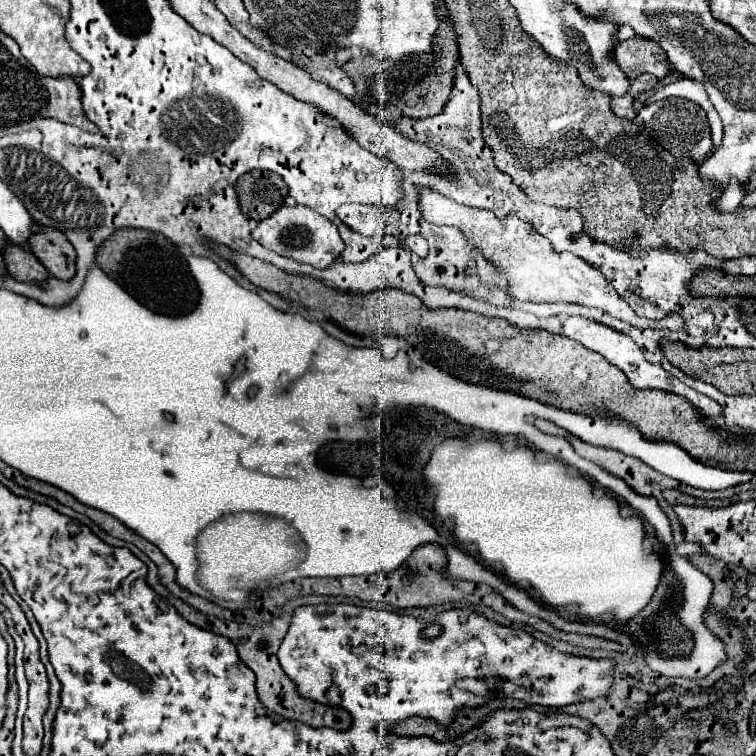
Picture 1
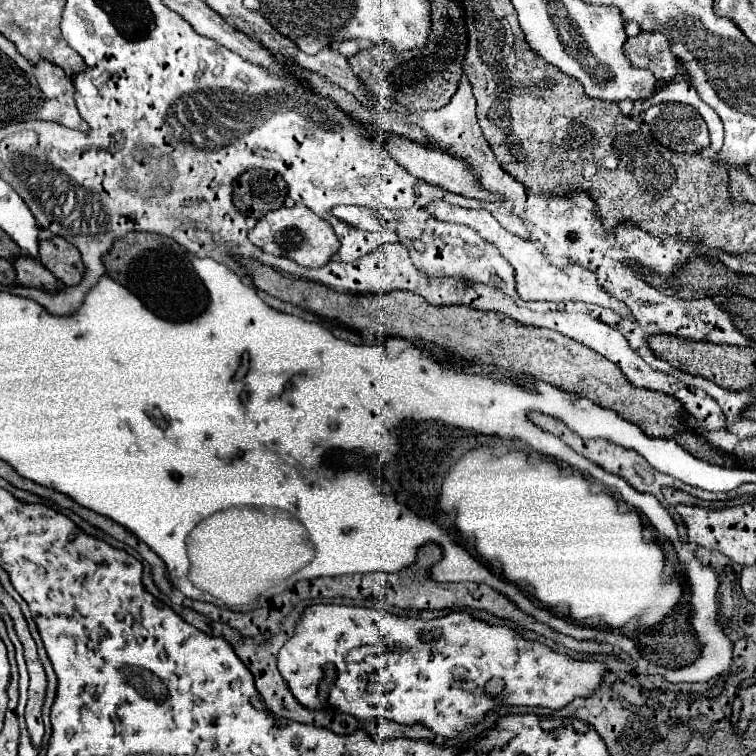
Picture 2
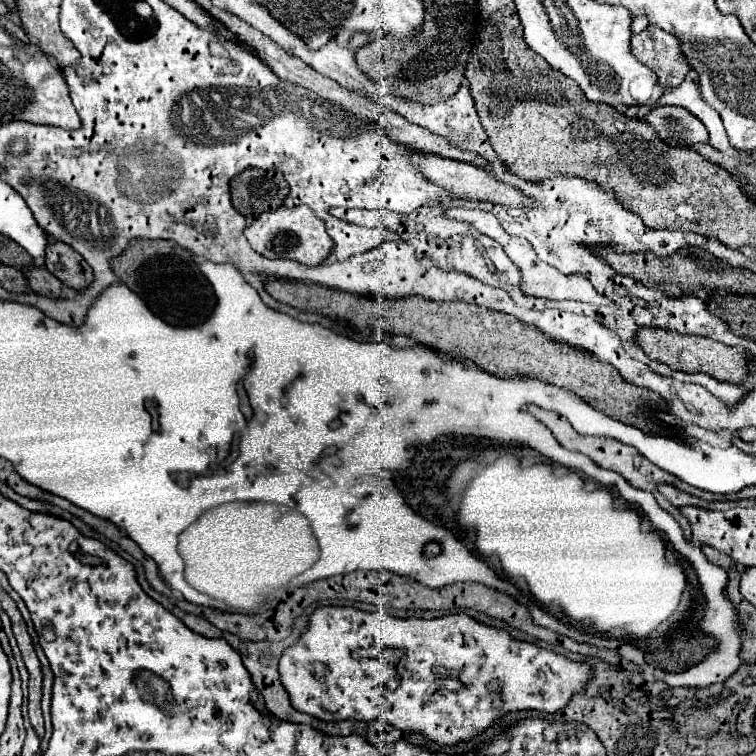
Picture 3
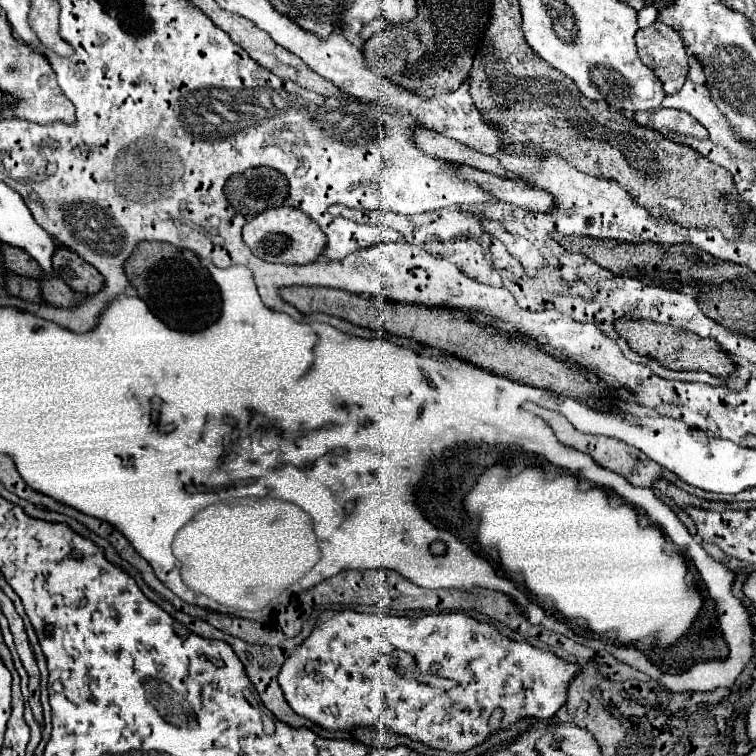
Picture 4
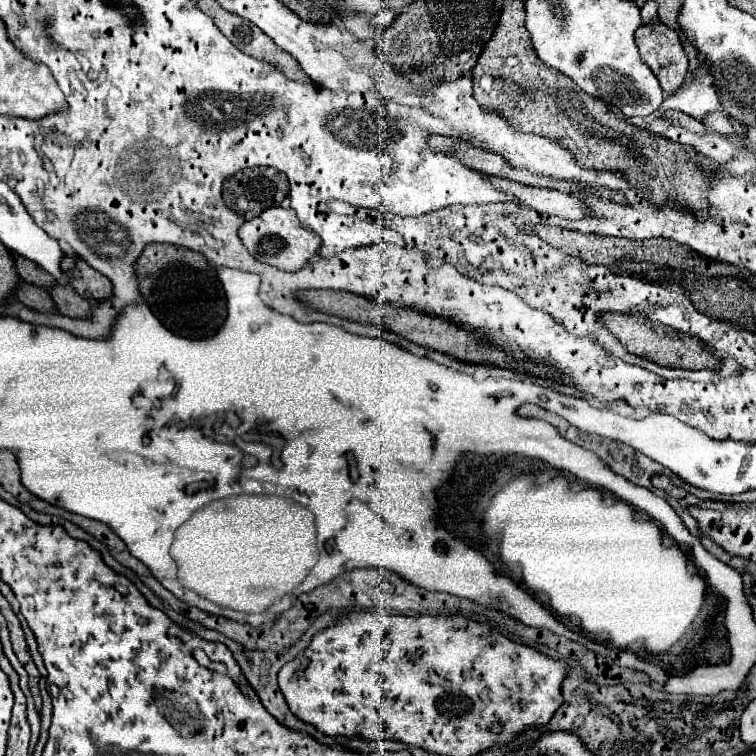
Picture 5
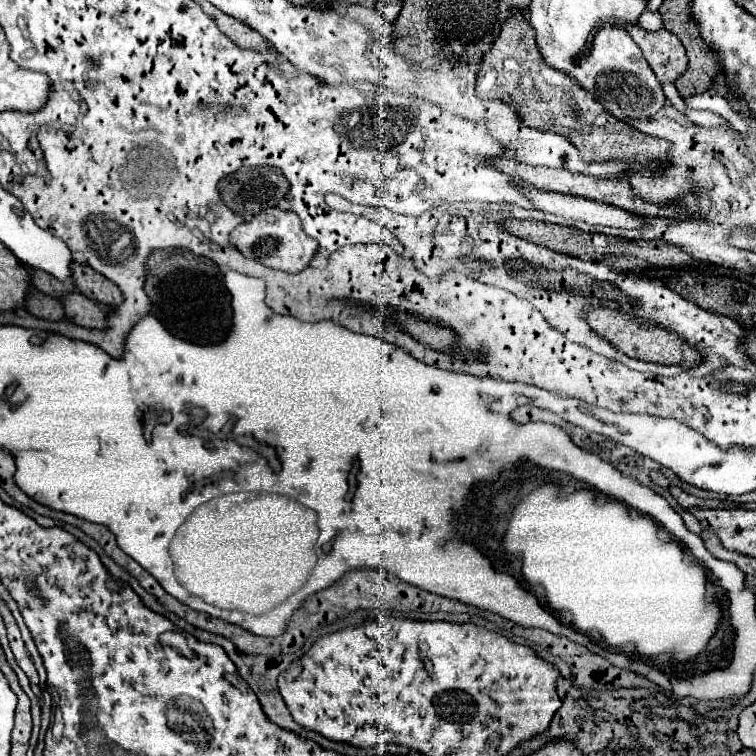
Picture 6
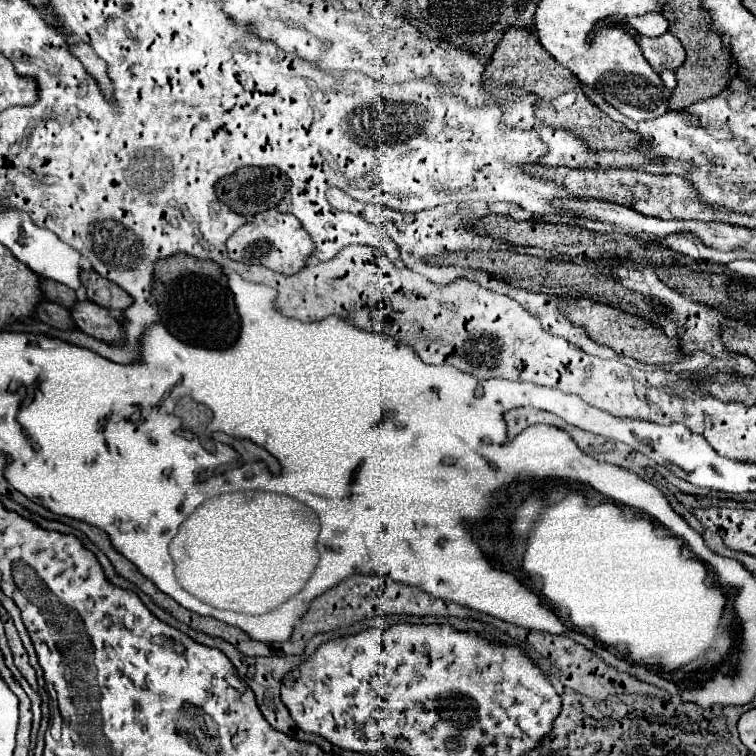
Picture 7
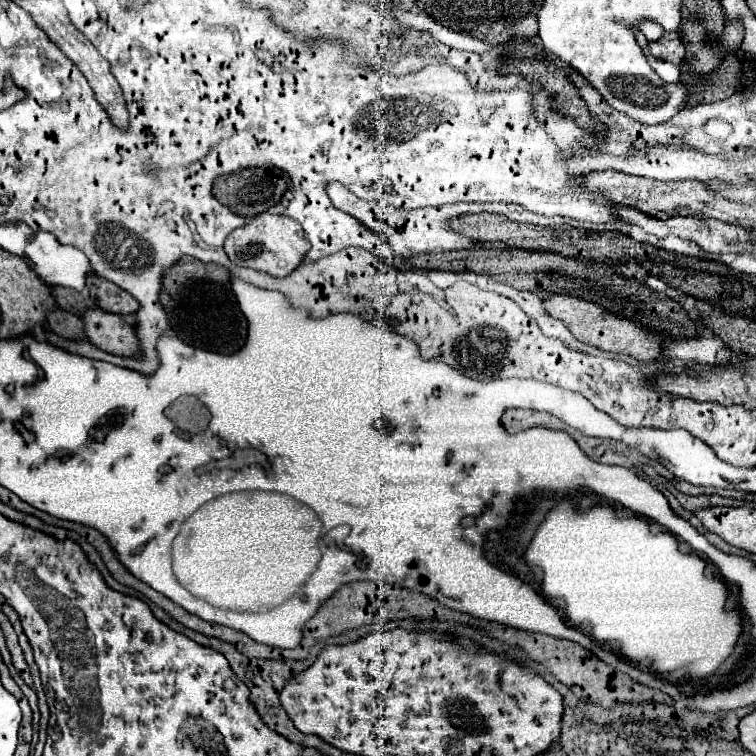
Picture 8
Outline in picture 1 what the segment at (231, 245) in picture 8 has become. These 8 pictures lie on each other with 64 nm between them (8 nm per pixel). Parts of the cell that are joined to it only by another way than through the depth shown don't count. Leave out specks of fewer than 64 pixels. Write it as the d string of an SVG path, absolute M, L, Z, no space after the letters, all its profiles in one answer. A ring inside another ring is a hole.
M282 206L282 208L278 208L272 216L264 218L258 224L258 228L252 232L252 236L268 250L274 250L282 256L294 258L298 262L312 264L316 268L328 268L344 250L344 242L338 234L336 226L308 206L294 206L294 208Z

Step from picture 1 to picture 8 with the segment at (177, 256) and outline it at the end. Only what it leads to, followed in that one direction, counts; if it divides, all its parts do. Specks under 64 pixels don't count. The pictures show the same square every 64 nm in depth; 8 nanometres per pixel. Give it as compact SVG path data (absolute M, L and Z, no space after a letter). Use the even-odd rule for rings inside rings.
M190 256L180 258L162 276L160 300L166 314L170 314L172 332L182 342L220 354L232 354L242 348L246 340L246 318L238 308L230 288L230 274L224 266L204 264Z

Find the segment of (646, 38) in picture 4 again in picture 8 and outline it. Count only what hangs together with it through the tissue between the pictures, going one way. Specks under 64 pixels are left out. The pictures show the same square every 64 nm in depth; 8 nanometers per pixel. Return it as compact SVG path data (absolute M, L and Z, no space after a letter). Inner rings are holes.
M666 32L660 40L656 42L648 42L648 52L656 58L656 60L662 60L662 62L670 62L670 64L680 64L686 56L686 48L680 40L680 34L676 32Z

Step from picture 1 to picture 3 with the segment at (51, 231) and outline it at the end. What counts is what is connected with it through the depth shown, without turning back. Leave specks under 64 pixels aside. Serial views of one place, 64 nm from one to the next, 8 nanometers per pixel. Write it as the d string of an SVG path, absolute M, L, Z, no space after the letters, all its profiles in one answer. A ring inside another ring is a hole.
M52 242L46 246L44 266L60 278L68 288L82 290L92 282L92 268L86 260L66 242Z

